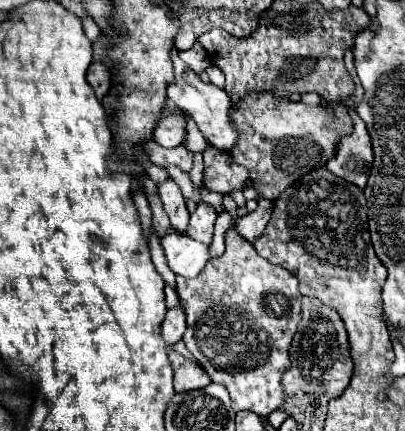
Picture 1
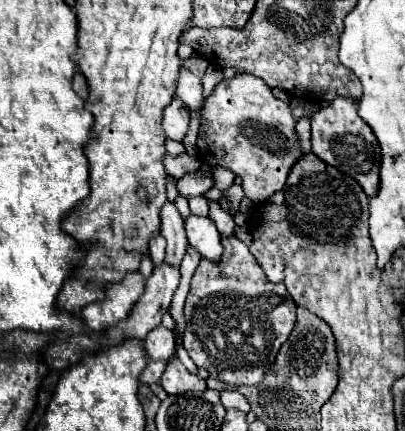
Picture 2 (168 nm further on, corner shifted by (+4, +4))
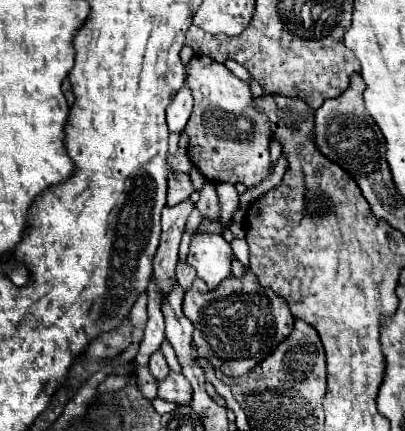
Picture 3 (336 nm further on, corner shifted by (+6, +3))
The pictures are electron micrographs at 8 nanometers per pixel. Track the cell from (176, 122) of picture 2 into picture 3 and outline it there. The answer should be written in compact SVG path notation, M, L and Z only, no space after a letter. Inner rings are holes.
M184 86L172 100L172 104L166 108L166 118L168 118L168 128L170 132L182 132L188 118L192 112L192 94Z

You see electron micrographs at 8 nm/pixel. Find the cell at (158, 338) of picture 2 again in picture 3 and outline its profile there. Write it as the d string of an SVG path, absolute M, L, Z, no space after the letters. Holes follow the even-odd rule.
M160 350L154 352L150 356L150 374L156 378L156 382L160 382L160 380L164 380L168 376L168 372L170 372L170 368L168 368L162 352Z

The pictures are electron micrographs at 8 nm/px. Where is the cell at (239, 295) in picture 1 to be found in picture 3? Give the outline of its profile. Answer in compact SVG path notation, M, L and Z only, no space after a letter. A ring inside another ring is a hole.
M246 270L242 280L230 276L216 290L208 290L204 282L194 280L184 296L184 314L194 324L194 342L200 356L208 356L216 370L228 376L242 376L262 362L294 326L294 316L284 300L272 290L262 288L256 276Z

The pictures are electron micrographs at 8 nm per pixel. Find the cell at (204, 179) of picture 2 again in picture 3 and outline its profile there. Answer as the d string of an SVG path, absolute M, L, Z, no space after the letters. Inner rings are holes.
M172 172L168 176L168 200L166 200L166 206L176 206L184 198L188 198L192 192L194 192L194 188L192 188L190 176Z

